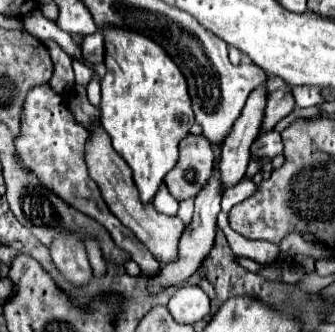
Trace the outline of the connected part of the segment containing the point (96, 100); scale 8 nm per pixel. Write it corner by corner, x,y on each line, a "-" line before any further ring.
94,74
94,77
90,83
86,86
87,97
92,105
99,107
101,102
101,93
100,93
100,77

